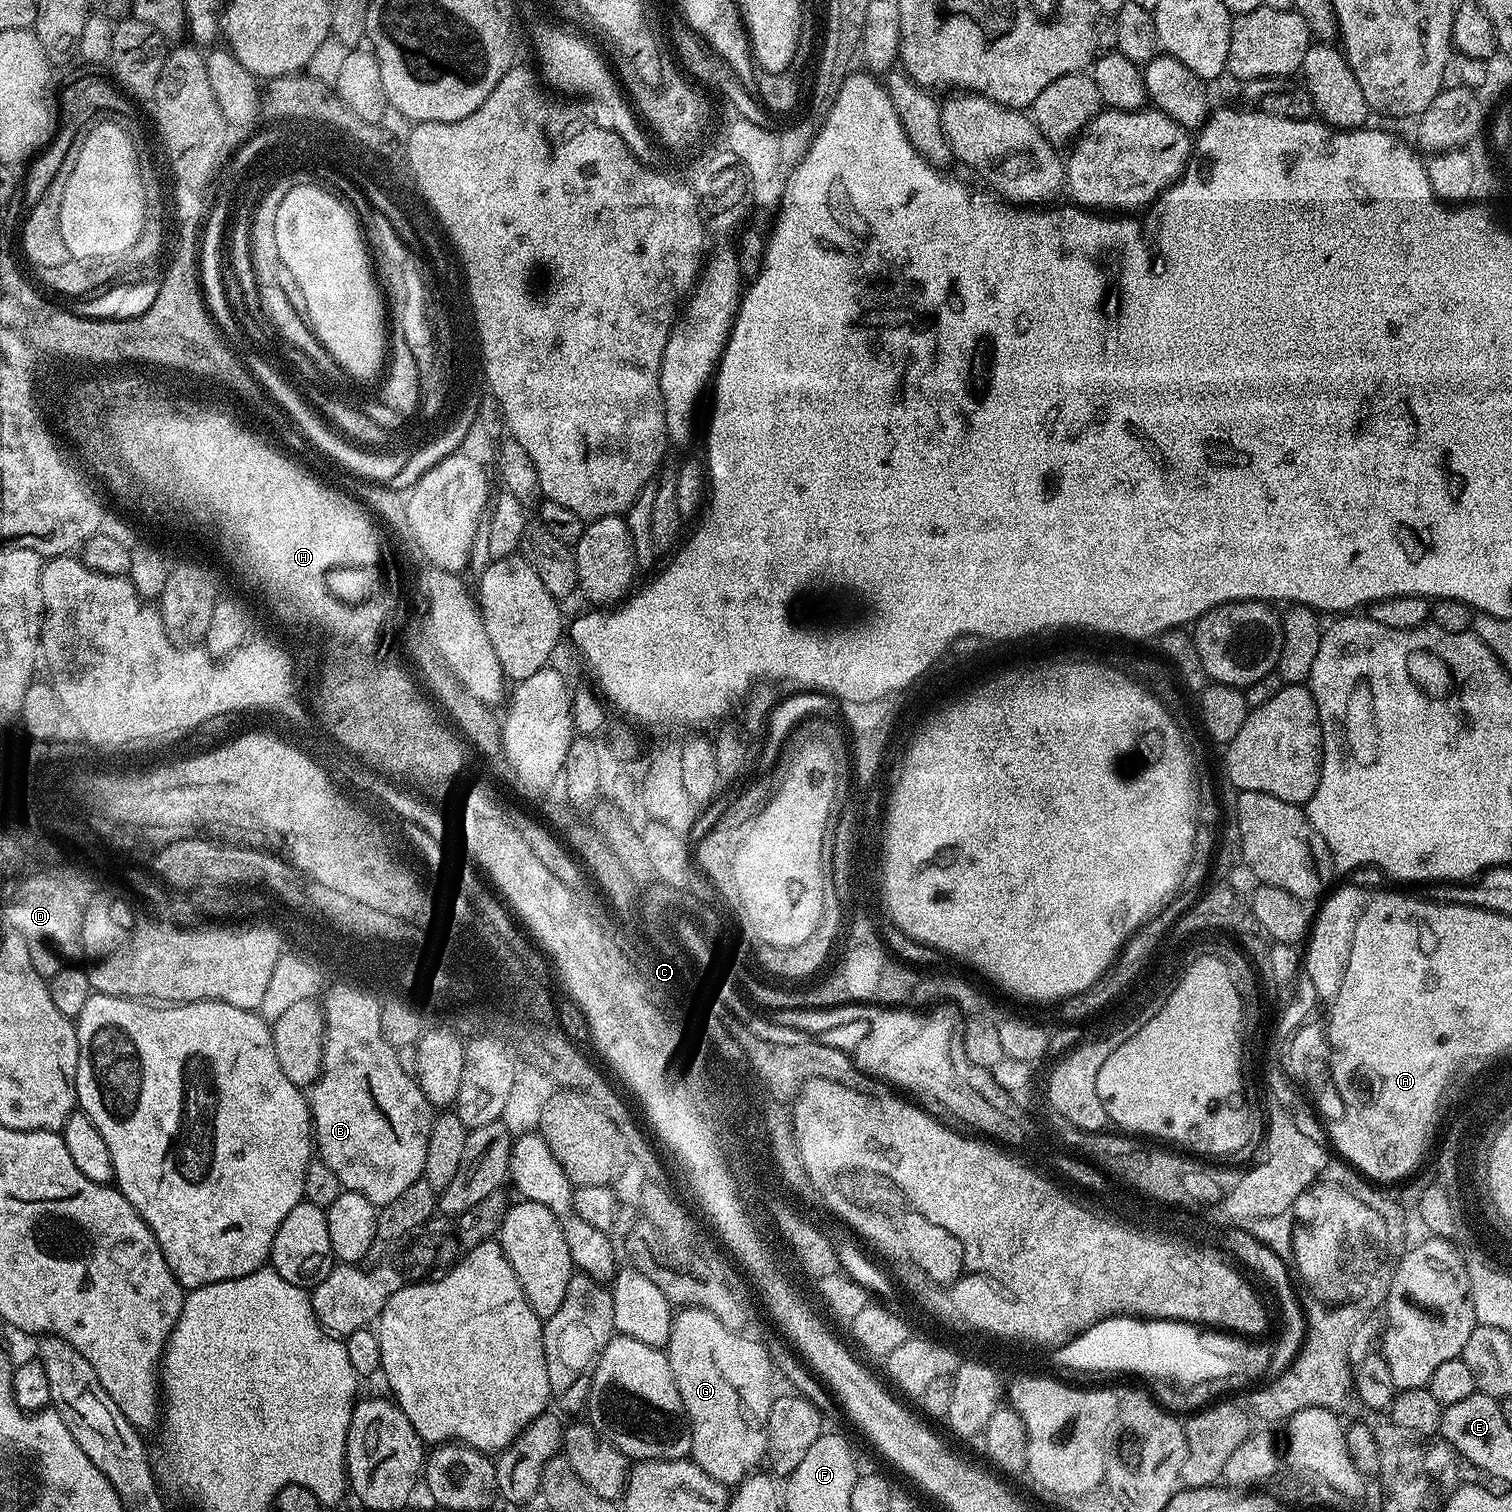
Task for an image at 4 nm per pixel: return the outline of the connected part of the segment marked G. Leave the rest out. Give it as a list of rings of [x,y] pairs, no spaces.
[[[681,1307],[672,1317],[672,1329],[666,1345],[666,1355],[682,1406],[688,1413],[688,1425],[692,1431],[691,1459],[696,1461],[710,1478],[735,1486],[753,1471],[756,1463],[765,1459],[768,1450],[768,1415],[774,1393],[768,1387],[766,1373],[768,1361],[756,1343],[749,1343],[733,1332],[719,1315],[705,1308]]]

